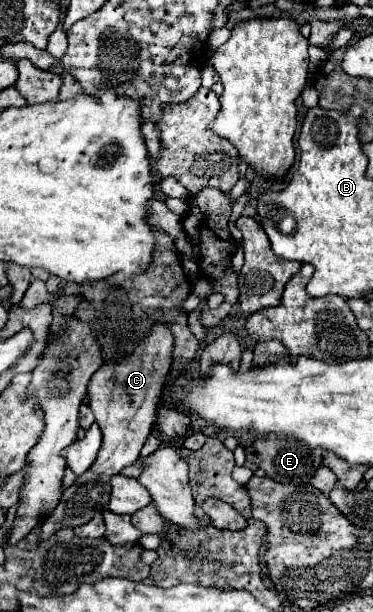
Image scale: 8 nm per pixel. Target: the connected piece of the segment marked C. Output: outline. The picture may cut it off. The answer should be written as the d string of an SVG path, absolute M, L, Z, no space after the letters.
M158 323L154 325L152 333L134 349L134 353L128 355L122 363L102 365L94 373L88 385L88 407L92 409L102 431L102 447L88 471L82 473L74 481L74 485L64 489L58 507L40 527L40 541L44 541L44 537L52 537L56 529L68 527L70 523L88 523L96 511L102 511L108 505L110 479L138 459L142 445L152 431L160 391L172 363L172 347L172 333L168 331L168 327Z

